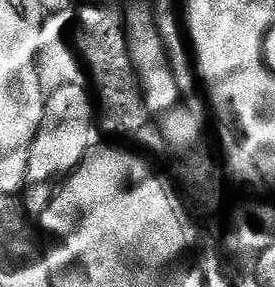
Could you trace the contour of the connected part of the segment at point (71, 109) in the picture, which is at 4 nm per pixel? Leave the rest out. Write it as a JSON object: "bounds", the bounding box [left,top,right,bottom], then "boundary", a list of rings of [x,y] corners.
{"bounds":[24,84,100,216],"boundary":[[[77,84],[62,87],[58,91],[50,92],[46,98],[42,123],[32,140],[32,148],[28,156],[26,182],[29,185],[24,190],[24,195],[26,194],[24,210],[27,215],[28,213],[34,216],[43,214],[48,208],[52,194],[42,186],[48,185],[49,182],[57,183],[73,174],[74,169],[84,161],[87,154],[91,153],[95,145],[93,142],[100,138],[100,130],[96,125],[96,106],[92,101],[91,91],[87,87],[85,90],[83,86]]]}

